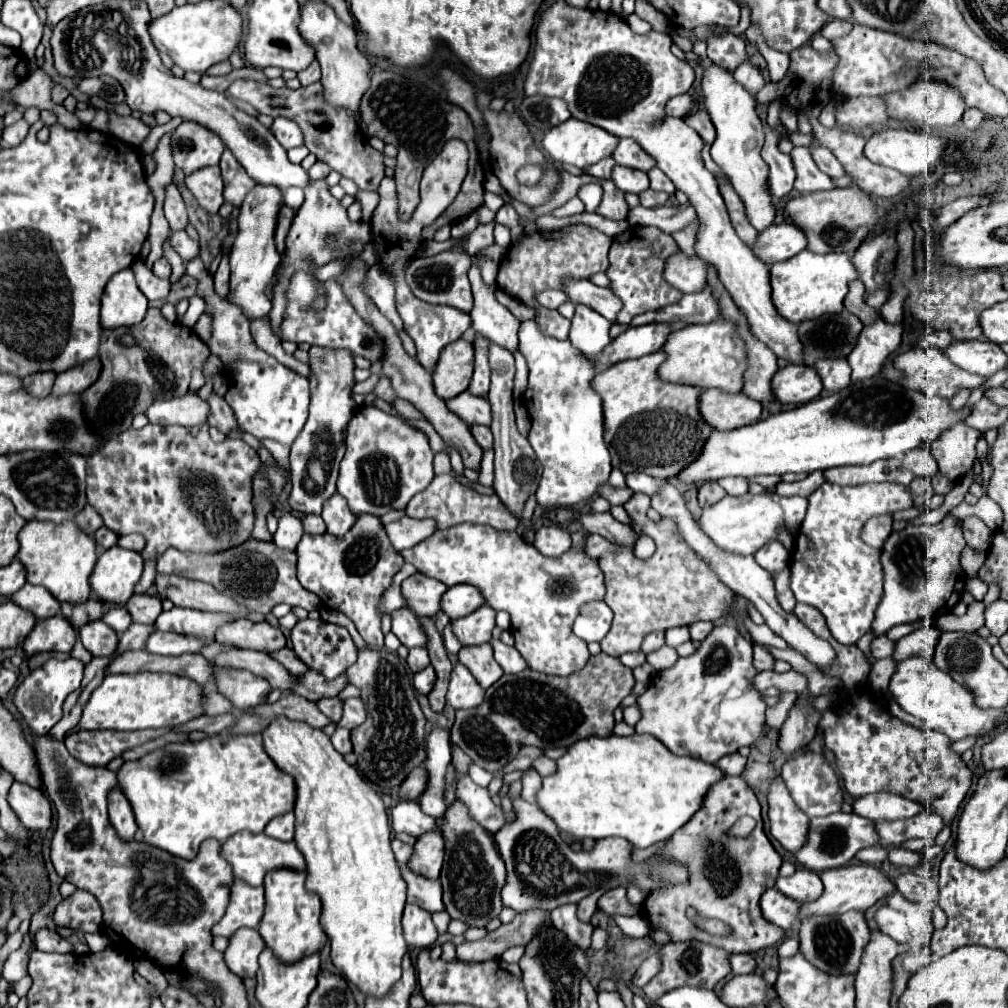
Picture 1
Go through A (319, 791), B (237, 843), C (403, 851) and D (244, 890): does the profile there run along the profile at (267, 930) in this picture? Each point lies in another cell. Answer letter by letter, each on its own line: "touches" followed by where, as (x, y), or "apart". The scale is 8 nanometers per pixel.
A: touches (321, 904)
B: touches (281, 867)
C: apart
D: touches (264, 907)

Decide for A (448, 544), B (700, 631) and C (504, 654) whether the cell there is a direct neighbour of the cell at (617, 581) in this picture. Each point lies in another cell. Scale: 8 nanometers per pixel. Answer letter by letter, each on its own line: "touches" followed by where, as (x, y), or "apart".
A: touches (598, 567)
B: touches (699, 621)
C: apart

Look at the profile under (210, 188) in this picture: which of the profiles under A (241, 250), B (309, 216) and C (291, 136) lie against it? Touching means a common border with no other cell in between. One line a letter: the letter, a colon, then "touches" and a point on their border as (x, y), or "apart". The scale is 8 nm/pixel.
A: apart
B: apart
C: apart

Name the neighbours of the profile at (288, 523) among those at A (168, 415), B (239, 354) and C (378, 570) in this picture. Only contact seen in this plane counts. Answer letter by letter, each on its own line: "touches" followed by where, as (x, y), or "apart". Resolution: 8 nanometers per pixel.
A: apart
B: apart
C: touches (299, 541)

